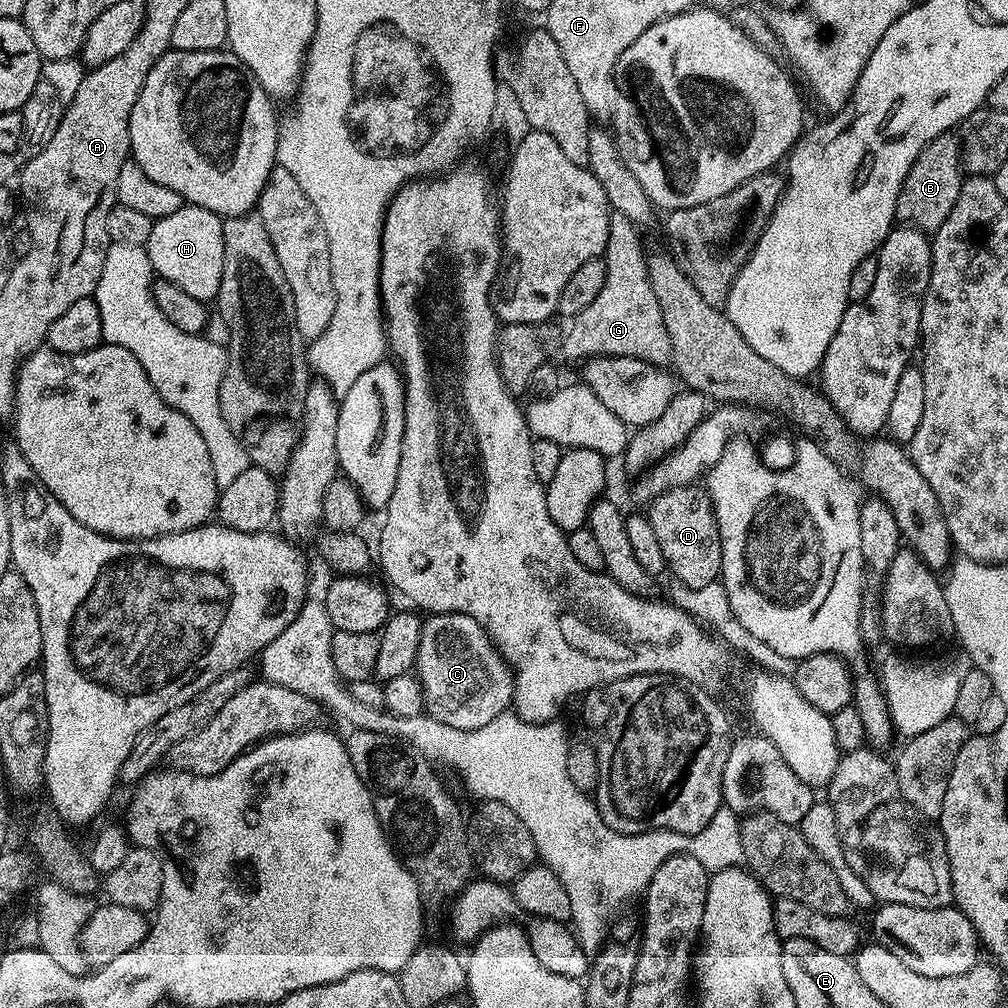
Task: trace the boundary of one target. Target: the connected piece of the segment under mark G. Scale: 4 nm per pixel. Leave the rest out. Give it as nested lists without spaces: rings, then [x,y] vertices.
[[[613,211],[610,218],[610,234],[606,242],[606,250],[602,259],[606,262],[606,283],[602,290],[582,314],[571,317],[572,324],[562,336],[562,356],[568,360],[583,362],[591,360],[593,356],[633,356],[639,360],[645,360],[651,364],[661,366],[671,365],[670,337],[666,332],[666,325],[662,320],[662,311],[659,309],[658,300],[654,296],[653,287],[650,284],[650,276],[647,273],[647,255],[644,244],[640,241],[641,229],[626,214]]]

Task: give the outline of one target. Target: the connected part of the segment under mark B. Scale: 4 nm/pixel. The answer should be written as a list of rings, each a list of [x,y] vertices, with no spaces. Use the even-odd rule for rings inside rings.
[[[943,132],[926,146],[926,150],[922,150],[922,154],[918,154],[914,166],[910,166],[910,174],[906,174],[906,182],[902,182],[902,190],[898,194],[896,220],[919,228],[925,234],[936,233],[942,222],[946,222],[946,214],[954,210],[954,202],[958,202],[965,179],[959,135]]]

